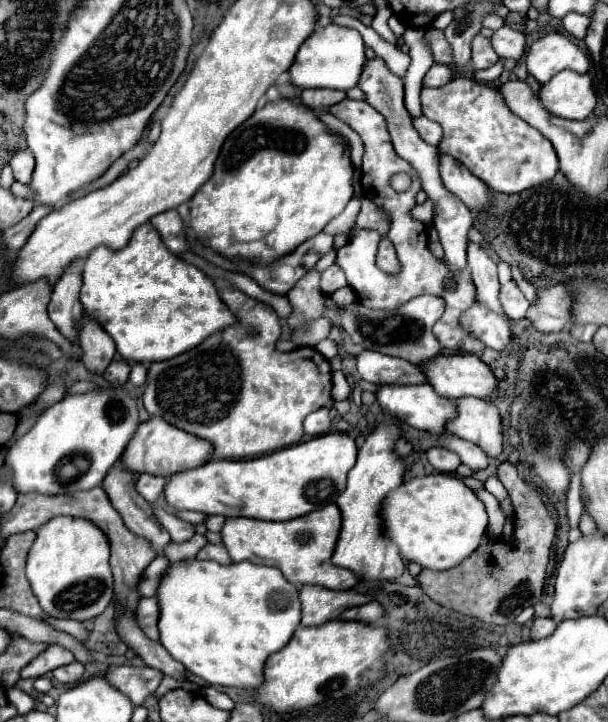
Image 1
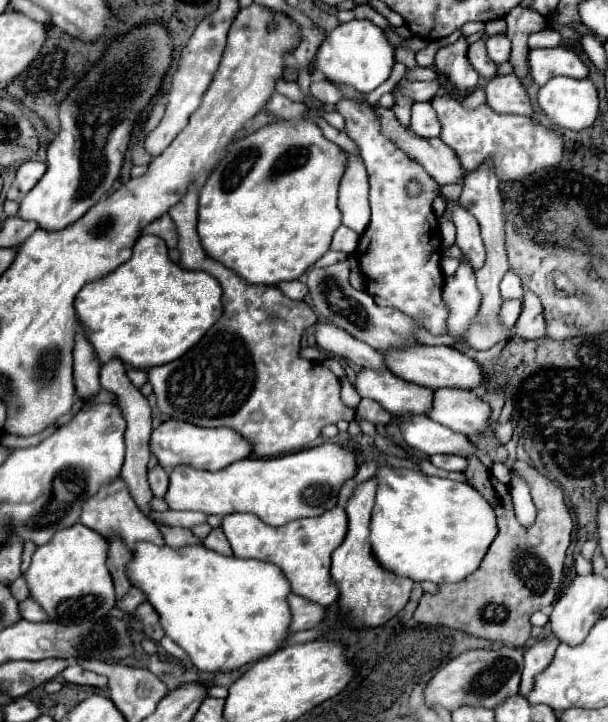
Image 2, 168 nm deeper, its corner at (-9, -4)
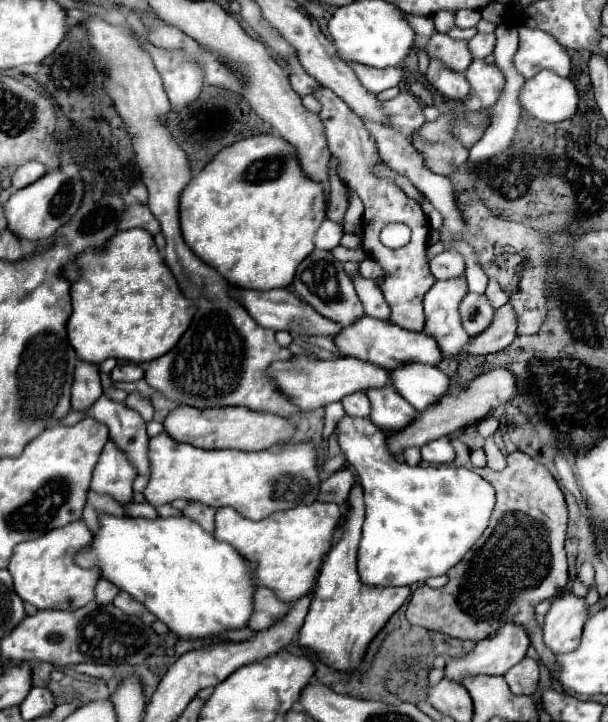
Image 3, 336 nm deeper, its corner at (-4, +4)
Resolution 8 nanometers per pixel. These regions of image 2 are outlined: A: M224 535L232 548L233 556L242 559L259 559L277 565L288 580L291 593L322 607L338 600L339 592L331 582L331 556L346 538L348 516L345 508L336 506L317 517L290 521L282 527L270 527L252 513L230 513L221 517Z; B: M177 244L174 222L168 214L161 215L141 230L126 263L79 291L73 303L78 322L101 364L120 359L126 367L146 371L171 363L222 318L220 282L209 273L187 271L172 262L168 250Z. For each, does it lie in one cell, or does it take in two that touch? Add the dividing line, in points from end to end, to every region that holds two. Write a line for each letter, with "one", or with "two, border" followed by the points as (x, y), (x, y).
A: one
B: two, border (141, 234), (149, 233), (159, 236), (168, 248)

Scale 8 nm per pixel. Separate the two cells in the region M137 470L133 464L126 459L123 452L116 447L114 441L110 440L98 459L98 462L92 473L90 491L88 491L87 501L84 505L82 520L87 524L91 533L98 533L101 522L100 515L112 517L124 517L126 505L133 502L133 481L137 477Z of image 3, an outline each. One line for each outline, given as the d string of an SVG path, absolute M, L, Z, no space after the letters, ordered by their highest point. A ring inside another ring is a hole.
M110 440L98 459L92 473L90 490L100 495L111 496L119 506L133 502L133 481L137 470L126 459L123 452Z
M90 490L84 505L82 520L91 533L96 534L101 527L100 515L124 517L126 516L124 508L124 506L119 506L111 496L100 495Z

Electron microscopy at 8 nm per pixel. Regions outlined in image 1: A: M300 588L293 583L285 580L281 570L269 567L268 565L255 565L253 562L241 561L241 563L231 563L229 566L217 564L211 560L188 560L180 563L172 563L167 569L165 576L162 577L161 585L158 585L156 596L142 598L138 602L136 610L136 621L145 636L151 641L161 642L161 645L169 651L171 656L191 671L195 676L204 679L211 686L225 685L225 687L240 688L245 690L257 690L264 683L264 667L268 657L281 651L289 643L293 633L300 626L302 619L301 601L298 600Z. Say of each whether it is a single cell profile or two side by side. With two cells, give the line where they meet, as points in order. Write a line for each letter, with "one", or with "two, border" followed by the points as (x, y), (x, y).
A: two, border (156, 595), (159, 607), (157, 628), (160, 641)

